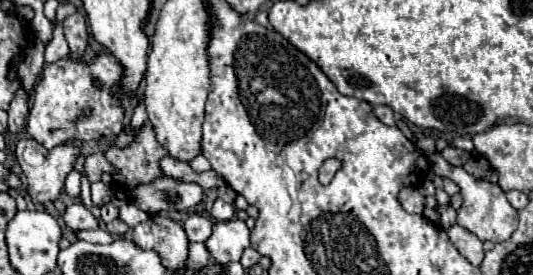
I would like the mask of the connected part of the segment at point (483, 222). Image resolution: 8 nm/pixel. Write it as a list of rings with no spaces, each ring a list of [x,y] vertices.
[[[437,152],[431,154],[429,158],[429,166],[437,176],[447,176],[451,178],[455,184],[459,184],[461,188],[461,196],[463,196],[463,206],[457,210],[457,224],[471,230],[479,240],[491,240],[493,244],[505,242],[507,238],[511,238],[515,226],[517,226],[517,210],[507,202],[505,192],[497,186],[497,184],[489,184],[485,180],[477,180],[475,176],[467,174],[463,168],[459,166],[451,166],[447,160],[443,160]]]

